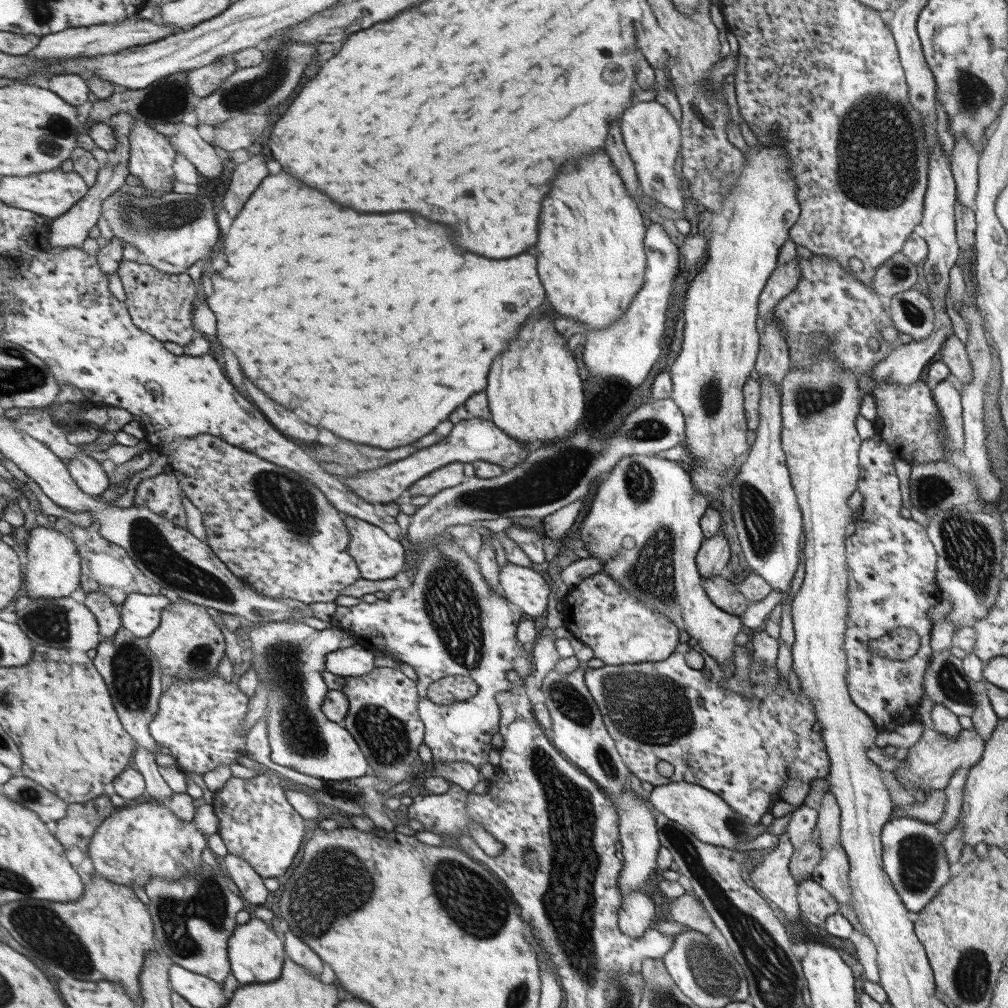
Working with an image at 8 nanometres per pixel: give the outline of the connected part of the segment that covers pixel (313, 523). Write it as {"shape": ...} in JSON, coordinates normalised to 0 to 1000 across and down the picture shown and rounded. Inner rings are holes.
{"shape":[[[201,431],[194,435],[183,435],[177,433],[175,438],[169,442],[169,450],[166,450],[167,461],[164,468],[175,471],[182,483],[186,486],[187,494],[197,501],[202,514],[202,522],[206,530],[206,540],[216,549],[216,552],[225,558],[225,561],[240,574],[251,579],[258,587],[265,589],[268,593],[291,593],[306,599],[313,597],[333,597],[337,589],[355,575],[359,566],[353,557],[347,557],[348,529],[344,517],[339,516],[337,505],[325,494],[325,491],[312,478],[308,477],[301,470],[278,462],[260,454],[257,450],[246,448],[245,445],[228,440],[224,436],[208,431]]]}

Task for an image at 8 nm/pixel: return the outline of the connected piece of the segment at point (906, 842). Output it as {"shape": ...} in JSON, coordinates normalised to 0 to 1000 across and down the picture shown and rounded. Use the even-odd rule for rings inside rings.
{"shape":[[[903,810],[886,811],[876,820],[876,858],[903,905],[916,904],[932,888],[942,869],[945,869],[935,837],[938,828],[925,816]]]}

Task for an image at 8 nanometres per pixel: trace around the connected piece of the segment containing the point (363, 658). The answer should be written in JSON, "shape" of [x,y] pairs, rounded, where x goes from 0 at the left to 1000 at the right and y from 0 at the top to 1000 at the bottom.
{"shape":[[[353,638],[347,643],[329,647],[324,653],[324,665],[335,671],[357,672],[372,664],[372,650]]]}

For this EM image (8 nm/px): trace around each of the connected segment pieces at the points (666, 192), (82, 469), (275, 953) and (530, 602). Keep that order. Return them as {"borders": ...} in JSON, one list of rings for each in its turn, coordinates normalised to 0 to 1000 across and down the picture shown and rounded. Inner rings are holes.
{"borders":[[[[646,101],[631,102],[617,119],[617,135],[621,149],[629,163],[638,191],[653,200],[662,208],[677,208],[679,198],[675,192],[675,177],[671,175],[671,157],[675,149],[675,125],[669,115],[657,105]]],[[[87,447],[80,448],[77,454],[71,454],[68,463],[79,484],[91,492],[101,492],[109,484],[107,468],[101,457],[95,456]]],[[[254,909],[246,917],[237,918],[229,931],[231,966],[242,976],[262,976],[280,970],[283,956],[288,949],[285,933],[273,921],[274,915],[264,915]]],[[[502,559],[495,565],[500,592],[518,604],[521,612],[531,613],[542,607],[546,581],[528,563]]]]}

